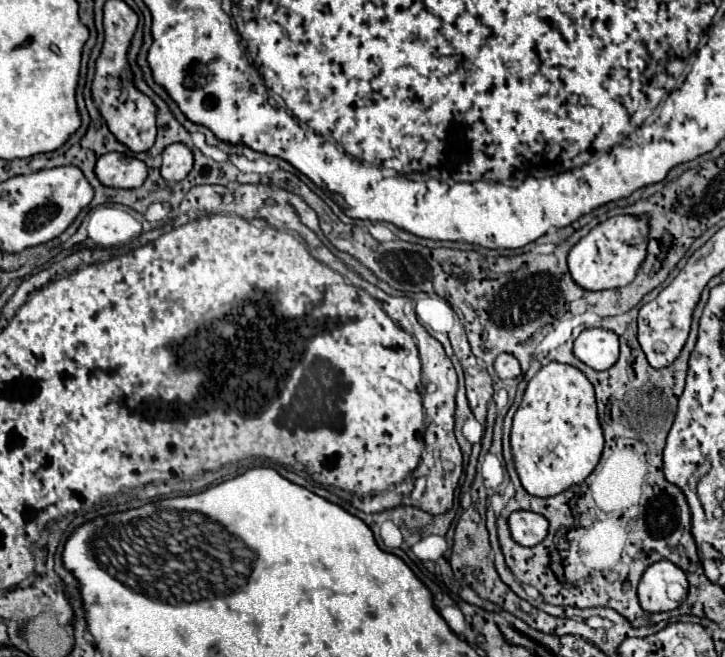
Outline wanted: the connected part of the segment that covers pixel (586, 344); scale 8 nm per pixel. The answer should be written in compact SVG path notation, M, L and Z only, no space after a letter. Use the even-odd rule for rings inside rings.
M592 327L584 329L574 341L574 355L596 371L610 369L618 361L620 341L610 329Z

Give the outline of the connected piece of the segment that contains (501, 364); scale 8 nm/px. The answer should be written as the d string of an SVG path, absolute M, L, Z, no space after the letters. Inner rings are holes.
M502 353L496 357L494 361L494 369L496 369L496 375L506 381L506 379L516 379L522 371L520 371L520 363L514 355L508 355L508 353Z

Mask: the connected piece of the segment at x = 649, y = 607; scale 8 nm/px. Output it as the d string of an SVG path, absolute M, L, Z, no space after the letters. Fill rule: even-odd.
M662 559L658 563L652 563L638 585L638 599L644 611L648 613L658 613L658 611L672 611L678 607L676 601L670 601L666 595L666 587L668 583L680 583L688 589L688 581L686 575L680 567L676 567L674 563Z

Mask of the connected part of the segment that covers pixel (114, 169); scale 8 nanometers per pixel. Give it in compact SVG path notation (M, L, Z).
M106 153L96 163L96 175L102 183L116 189L140 187L148 177L148 167L136 157L126 157L122 153Z

